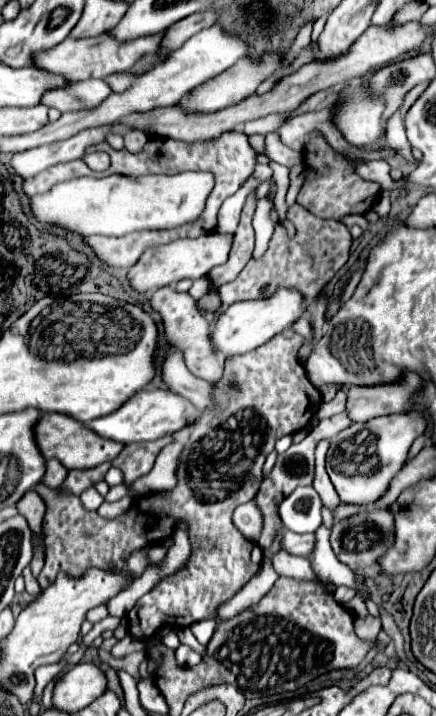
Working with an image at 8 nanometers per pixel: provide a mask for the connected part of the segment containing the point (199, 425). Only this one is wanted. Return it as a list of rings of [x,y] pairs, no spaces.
[[[284,331],[276,335],[272,341],[264,343],[262,347],[246,353],[226,359],[224,377],[214,383],[216,389],[216,411],[206,411],[200,415],[200,419],[194,423],[194,431],[190,435],[190,441],[186,443],[178,467],[178,485],[172,491],[154,493],[148,497],[142,497],[134,501],[128,513],[116,517],[116,519],[104,519],[96,511],[84,511],[80,499],[68,491],[50,489],[44,483],[38,483],[34,491],[44,499],[48,511],[42,523],[44,533],[44,545],[46,545],[46,565],[42,573],[38,575],[38,583],[42,589],[50,587],[58,575],[58,571],[66,571],[70,575],[80,575],[88,567],[100,567],[106,571],[120,571],[126,565],[126,559],[138,545],[148,543],[160,543],[162,539],[170,537],[178,521],[186,521],[190,529],[190,543],[192,543],[192,557],[188,565],[174,577],[168,577],[160,581],[150,593],[146,593],[136,607],[128,615],[128,631],[132,637],[144,641],[154,637],[158,629],[164,625],[174,627],[190,627],[196,621],[212,619],[214,609],[218,603],[226,601],[226,597],[232,597],[242,585],[246,585],[260,569],[262,565],[262,549],[248,541],[232,523],[232,513],[238,505],[250,501],[258,493],[260,479],[254,475],[262,475],[262,465],[268,453],[274,451],[274,443],[290,433],[302,431],[308,421],[312,421],[318,405],[322,403],[320,391],[308,381],[304,365],[298,361],[298,349],[304,343],[302,335],[296,331]]]

